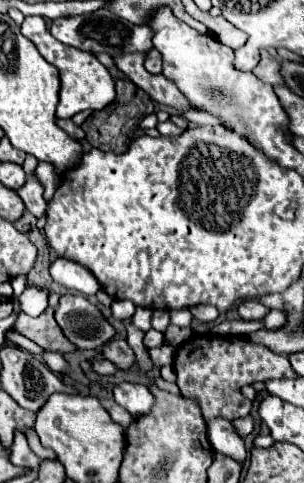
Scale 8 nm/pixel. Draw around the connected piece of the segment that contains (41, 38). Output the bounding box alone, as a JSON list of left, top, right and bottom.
[22,16,116,118]

